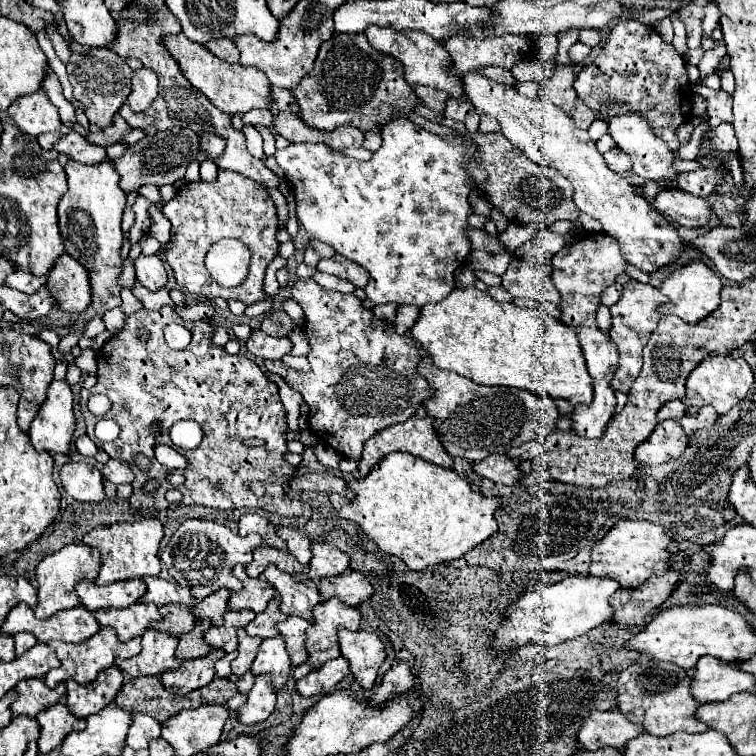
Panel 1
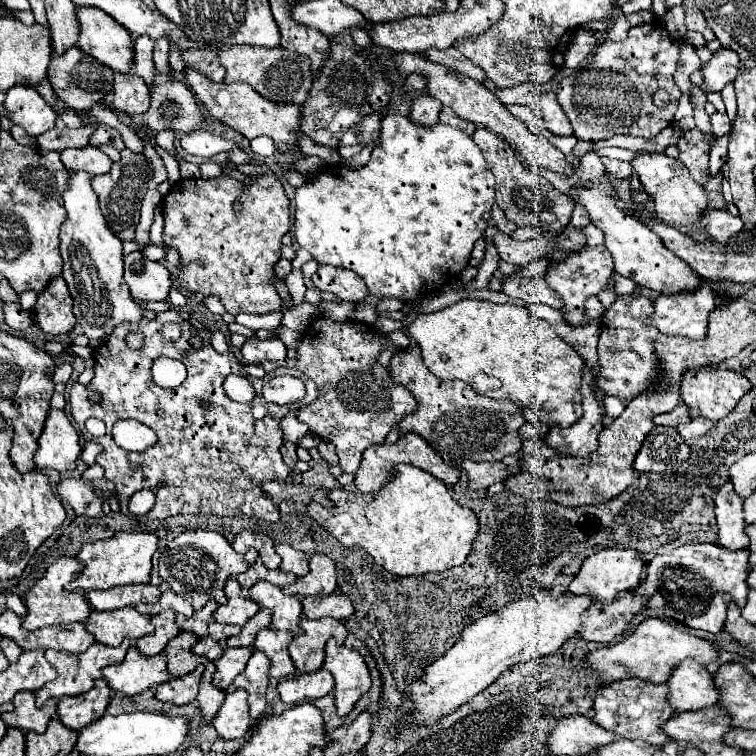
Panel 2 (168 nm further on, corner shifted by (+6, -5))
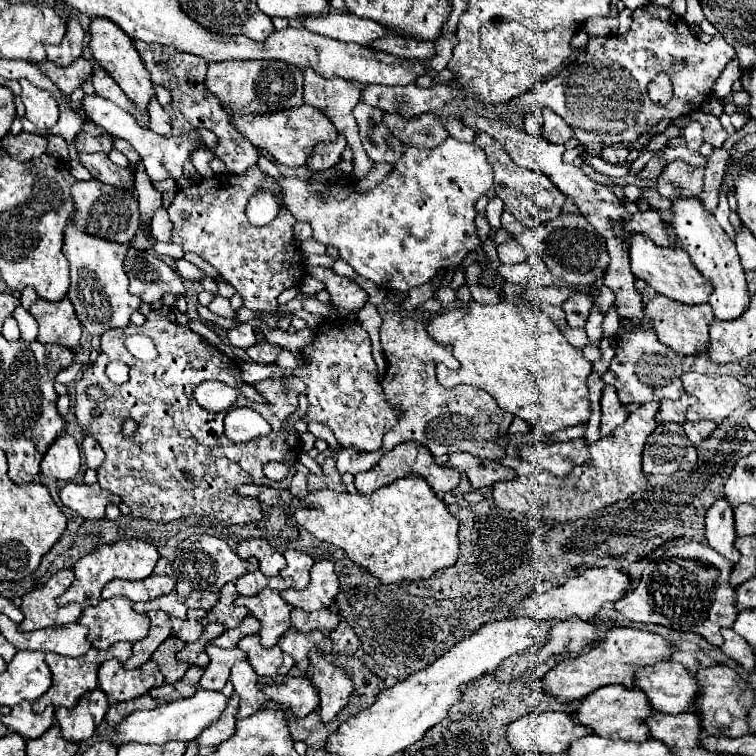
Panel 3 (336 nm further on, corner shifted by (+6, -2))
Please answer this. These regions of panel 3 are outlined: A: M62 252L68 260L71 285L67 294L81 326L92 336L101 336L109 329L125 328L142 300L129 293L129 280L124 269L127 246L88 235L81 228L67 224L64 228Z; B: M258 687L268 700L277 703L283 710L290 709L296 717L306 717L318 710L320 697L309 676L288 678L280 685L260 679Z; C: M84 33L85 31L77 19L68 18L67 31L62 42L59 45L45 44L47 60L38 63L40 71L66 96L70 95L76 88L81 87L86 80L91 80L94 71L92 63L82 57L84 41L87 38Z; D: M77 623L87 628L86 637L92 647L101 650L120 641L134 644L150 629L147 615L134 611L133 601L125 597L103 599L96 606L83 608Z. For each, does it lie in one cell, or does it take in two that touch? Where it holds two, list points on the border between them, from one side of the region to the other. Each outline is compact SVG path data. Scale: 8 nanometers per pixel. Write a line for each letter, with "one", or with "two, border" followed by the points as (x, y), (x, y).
A: one
B: one
C: two, border (81, 57), (79, 56), (65, 66), (59, 66), (50, 60), (46, 60)
D: one

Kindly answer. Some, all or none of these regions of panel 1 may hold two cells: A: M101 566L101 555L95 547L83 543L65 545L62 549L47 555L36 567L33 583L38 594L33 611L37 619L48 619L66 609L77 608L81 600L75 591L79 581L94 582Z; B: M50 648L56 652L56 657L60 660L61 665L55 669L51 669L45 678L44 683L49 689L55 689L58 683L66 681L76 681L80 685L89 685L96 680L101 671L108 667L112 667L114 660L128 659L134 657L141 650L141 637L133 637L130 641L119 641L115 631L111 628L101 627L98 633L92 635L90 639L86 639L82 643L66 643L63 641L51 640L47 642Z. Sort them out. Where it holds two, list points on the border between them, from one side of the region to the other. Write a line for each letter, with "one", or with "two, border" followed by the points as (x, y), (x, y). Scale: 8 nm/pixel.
A: one
B: one

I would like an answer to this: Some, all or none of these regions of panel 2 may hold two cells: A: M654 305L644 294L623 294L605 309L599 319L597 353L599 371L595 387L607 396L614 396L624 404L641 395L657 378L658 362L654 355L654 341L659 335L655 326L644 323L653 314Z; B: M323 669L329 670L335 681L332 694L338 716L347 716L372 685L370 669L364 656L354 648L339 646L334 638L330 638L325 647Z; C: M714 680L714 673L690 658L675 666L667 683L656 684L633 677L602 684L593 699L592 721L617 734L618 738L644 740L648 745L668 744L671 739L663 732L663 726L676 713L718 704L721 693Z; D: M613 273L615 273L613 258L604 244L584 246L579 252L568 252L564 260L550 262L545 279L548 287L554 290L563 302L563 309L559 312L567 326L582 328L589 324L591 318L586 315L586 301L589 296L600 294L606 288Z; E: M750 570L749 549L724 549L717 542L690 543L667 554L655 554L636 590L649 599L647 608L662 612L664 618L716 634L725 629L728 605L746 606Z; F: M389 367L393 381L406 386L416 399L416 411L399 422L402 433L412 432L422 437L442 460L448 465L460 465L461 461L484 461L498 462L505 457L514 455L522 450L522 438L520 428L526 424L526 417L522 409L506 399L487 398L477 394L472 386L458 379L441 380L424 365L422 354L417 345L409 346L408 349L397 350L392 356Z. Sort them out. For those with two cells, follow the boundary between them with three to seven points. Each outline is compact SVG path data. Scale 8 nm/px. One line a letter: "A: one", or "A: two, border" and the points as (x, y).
A: one
B: one
C: two, border (667, 683), (667, 699), (676, 712)
D: one
E: one
F: one

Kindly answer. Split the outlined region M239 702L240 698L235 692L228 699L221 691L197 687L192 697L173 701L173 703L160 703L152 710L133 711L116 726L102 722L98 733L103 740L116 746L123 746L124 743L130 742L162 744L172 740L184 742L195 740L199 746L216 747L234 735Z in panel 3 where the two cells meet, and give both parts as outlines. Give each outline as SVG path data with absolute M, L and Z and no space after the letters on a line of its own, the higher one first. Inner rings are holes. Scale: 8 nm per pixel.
M197 687L192 697L173 701L173 703L160 703L156 709L152 710L133 711L116 726L102 722L98 733L103 740L116 746L123 746L124 743L130 742L145 744L162 744L172 740L189 742L197 739L200 733L208 729L212 722L222 715L227 708L228 701L228 697L221 691Z
M234 692L234 694L229 697L226 710L224 710L216 721L212 722L212 725L210 725L208 729L198 735L197 739L195 739L195 743L199 746L206 745L207 747L216 747L223 741L226 741L226 739L230 739L235 733L237 723L236 713L238 713L239 702L240 698L237 697Z

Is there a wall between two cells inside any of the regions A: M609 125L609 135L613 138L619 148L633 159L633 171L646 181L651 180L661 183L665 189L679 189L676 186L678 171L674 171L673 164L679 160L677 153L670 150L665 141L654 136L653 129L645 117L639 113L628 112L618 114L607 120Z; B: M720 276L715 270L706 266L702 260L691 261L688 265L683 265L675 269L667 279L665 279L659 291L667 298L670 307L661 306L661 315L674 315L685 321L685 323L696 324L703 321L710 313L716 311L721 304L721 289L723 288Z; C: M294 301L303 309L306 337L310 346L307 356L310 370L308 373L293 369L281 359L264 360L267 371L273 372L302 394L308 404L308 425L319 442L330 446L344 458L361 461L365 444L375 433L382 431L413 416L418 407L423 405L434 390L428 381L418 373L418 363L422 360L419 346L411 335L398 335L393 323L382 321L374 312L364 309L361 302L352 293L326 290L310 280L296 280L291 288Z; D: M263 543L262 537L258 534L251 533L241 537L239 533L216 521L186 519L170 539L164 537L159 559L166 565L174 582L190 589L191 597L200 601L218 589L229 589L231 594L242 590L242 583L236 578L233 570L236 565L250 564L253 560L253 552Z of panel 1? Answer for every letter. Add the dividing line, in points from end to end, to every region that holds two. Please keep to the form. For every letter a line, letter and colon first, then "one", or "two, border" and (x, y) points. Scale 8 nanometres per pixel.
A: one
B: one
C: one
D: one

